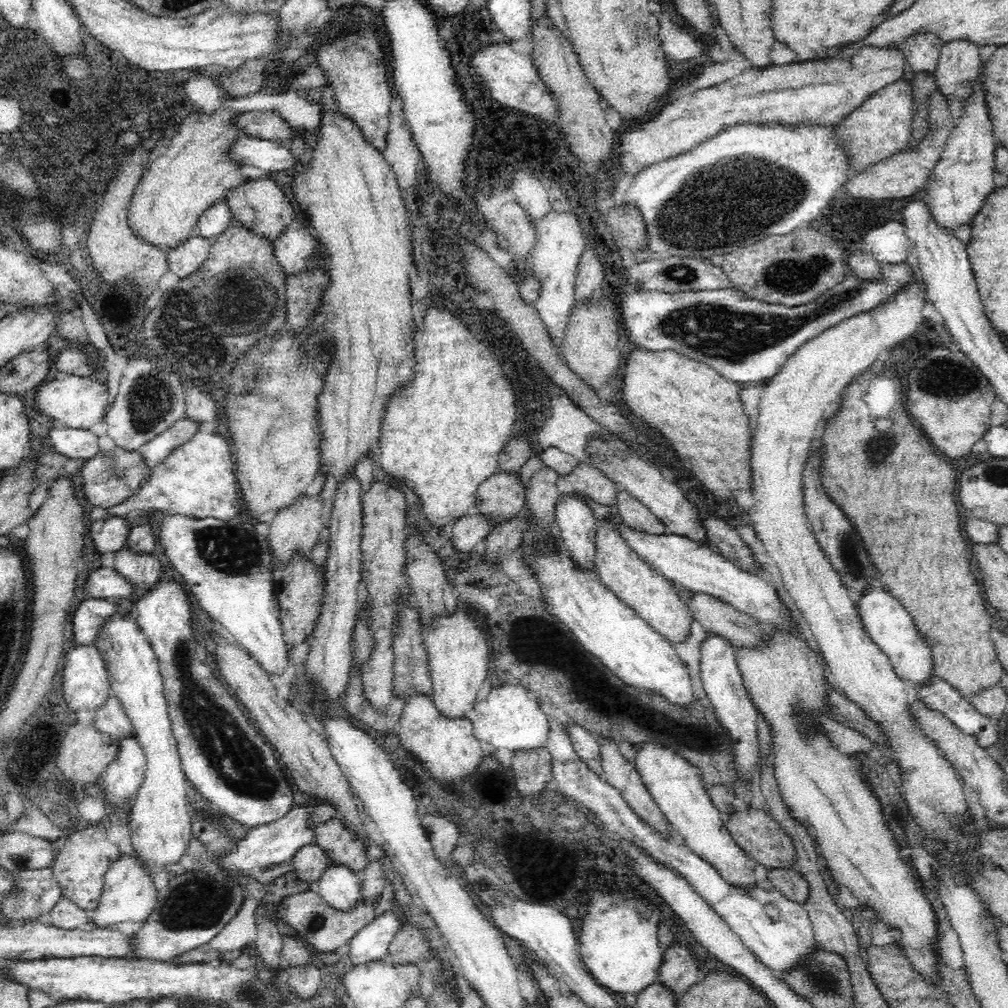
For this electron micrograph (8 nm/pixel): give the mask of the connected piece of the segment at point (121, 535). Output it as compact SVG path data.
M110 516L108 518L91 521L89 528L90 540L98 554L118 552L126 545L129 538L130 527L123 516Z

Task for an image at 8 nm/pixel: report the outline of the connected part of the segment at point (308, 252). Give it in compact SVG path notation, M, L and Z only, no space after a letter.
M303 224L301 229L292 229L288 226L273 241L278 264L284 269L287 277L306 268L306 263L311 258L316 245L317 240L312 235L311 227Z

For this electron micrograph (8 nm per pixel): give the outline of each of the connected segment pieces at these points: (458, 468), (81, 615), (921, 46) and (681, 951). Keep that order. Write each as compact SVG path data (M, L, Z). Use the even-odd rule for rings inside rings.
M430 308L428 314L424 315L422 328L419 332L412 333L412 341L416 342L416 380L398 385L392 393L392 396L388 398L387 408L384 410L384 416L382 418L382 428L380 432L381 442L380 446L380 462L381 470L386 472L387 476L393 478L394 481L406 481L407 490L409 486L414 491L414 494L420 499L422 514L424 518L433 526L439 526L443 528L446 524L458 520L462 515L468 516L468 514L478 513L476 508L477 496L479 486L483 481L486 481L488 477L495 476L500 472L498 468L498 456L500 456L500 450L506 446L510 436L512 435L512 424L516 422L516 396L514 396L514 388L510 386L508 378L504 376L502 372L502 360L498 358L496 360L496 354L494 354L494 346L490 348L490 344L484 344L480 340L476 340L470 332L468 332L468 326L460 322L460 318L454 314L454 312L448 312L448 310L438 310L438 308Z
M84 599L74 611L73 633L75 644L90 644L97 640L101 626L116 616L118 605L116 599Z
M919 31L906 37L900 49L908 61L906 72L909 77L920 72L935 72L944 46L936 31Z
M672 941L663 956L658 976L664 985L668 985L676 993L676 1002L700 975L696 955L690 947Z

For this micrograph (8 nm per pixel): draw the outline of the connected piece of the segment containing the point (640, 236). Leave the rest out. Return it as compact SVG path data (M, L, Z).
M614 206L606 216L608 216L608 224L614 230L624 232L624 234L620 234L622 246L630 248L632 252L640 252L644 248L648 232L645 229L645 221L642 220L640 208L630 208L630 210L626 210L626 214L622 214L618 210L618 206Z

